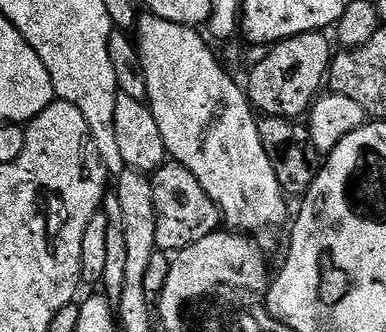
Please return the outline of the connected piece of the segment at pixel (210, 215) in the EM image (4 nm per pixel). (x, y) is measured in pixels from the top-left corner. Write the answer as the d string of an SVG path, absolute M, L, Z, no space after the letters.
M169 161L159 166L151 175L154 188L154 208L156 209L156 249L160 252L184 250L190 244L198 244L206 236L221 229L220 210L214 200L198 184L196 177L185 166Z

